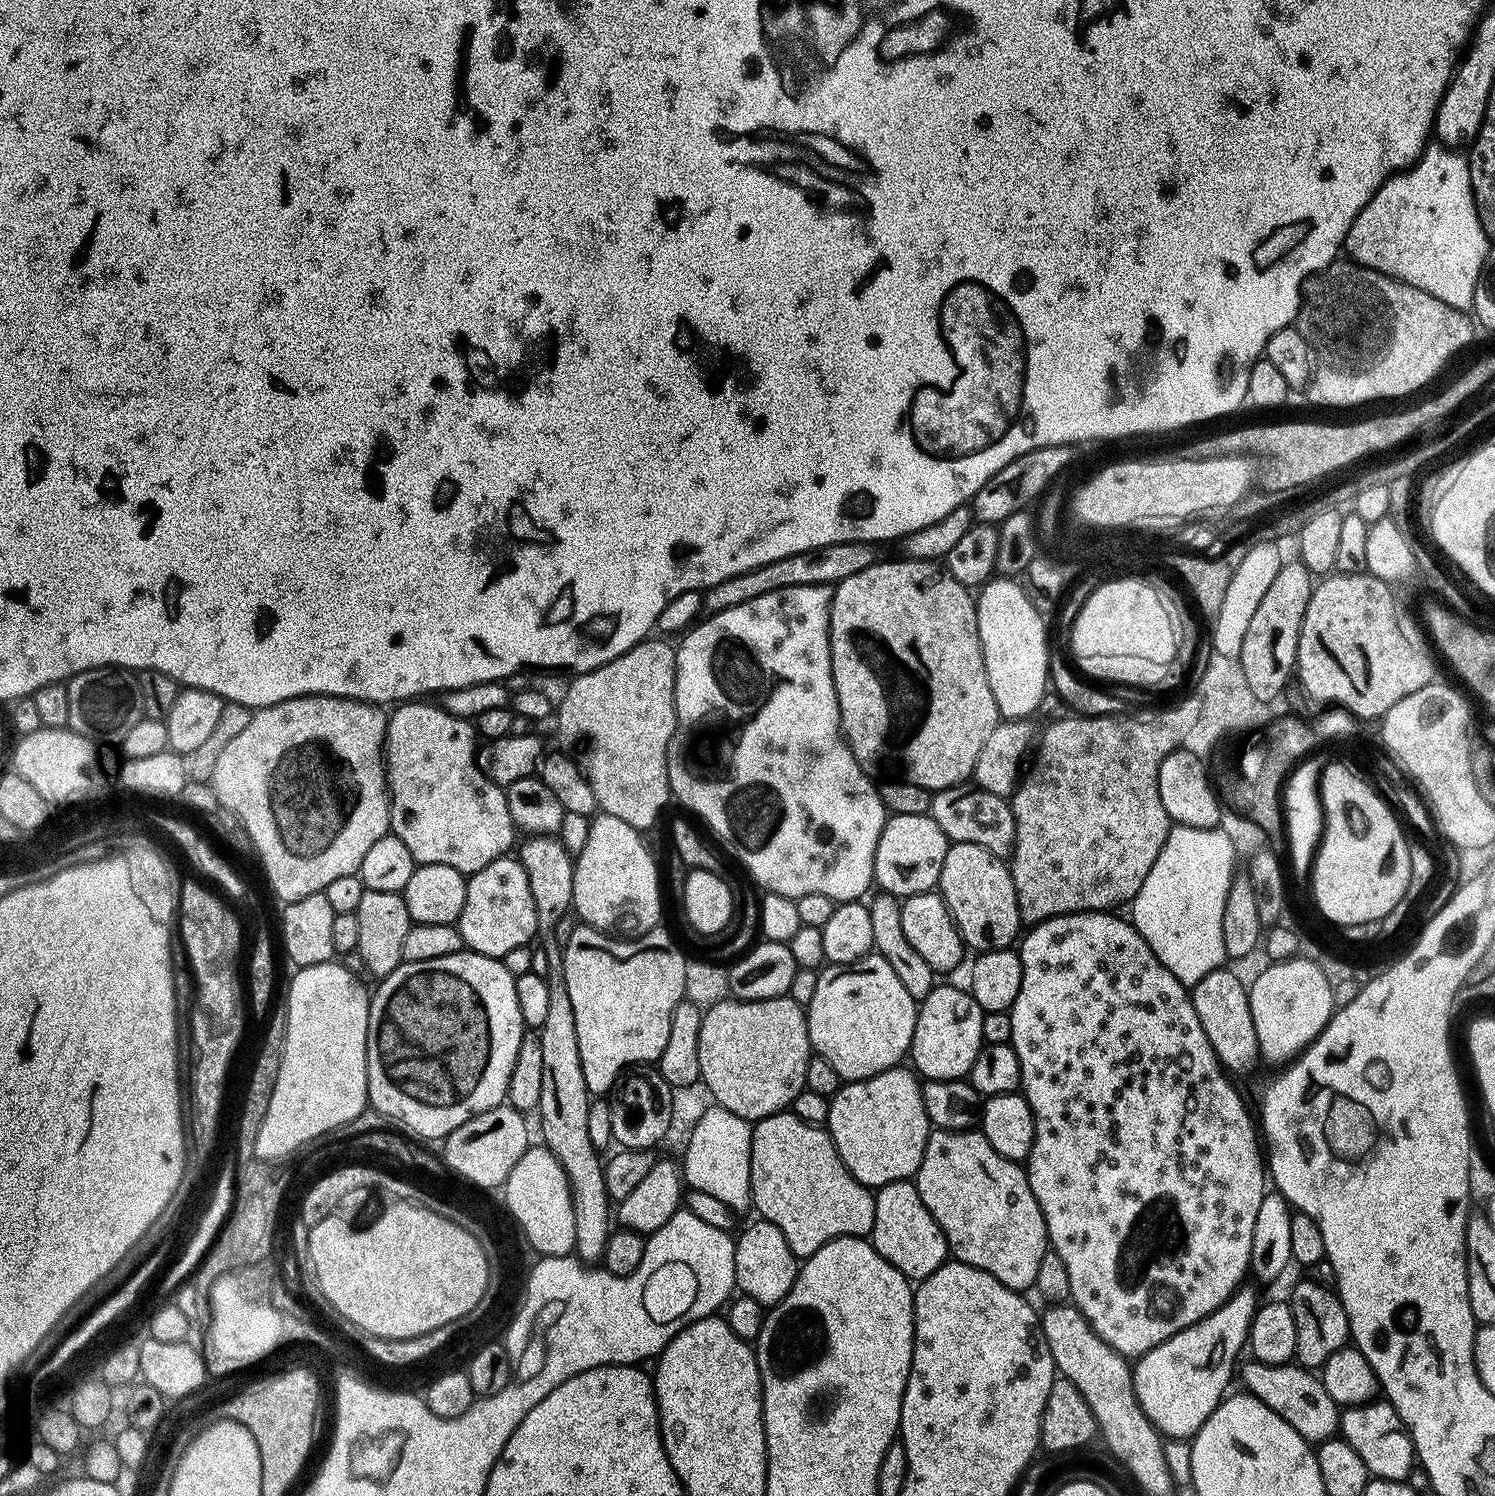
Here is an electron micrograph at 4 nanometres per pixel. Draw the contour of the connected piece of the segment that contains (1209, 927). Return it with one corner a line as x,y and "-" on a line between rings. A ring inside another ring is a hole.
1173,827
1150,874
1146,874
1146,882
1142,882
1142,890
1130,905
1130,923
1154,950
1158,962
1182,985
1197,984
1225,963
1222,914
1236,861
1235,847
1219,827

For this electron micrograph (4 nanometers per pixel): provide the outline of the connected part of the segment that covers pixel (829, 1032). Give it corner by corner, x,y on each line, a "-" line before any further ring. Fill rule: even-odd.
869,954
849,964
829,963
819,973
814,998
806,1007
813,1053
826,1058
844,1082
882,1074
909,1055
917,1011
918,1001
906,994
886,958

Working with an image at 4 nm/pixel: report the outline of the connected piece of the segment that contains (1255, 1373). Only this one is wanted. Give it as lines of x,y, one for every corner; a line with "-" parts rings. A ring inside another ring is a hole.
1245,1359
1238,1368
1238,1380
1244,1383
1243,1391
1258,1398
1278,1418
1290,1422
1298,1434
1309,1442
1323,1442
1333,1439
1340,1431
1341,1405
1326,1394
1326,1386
1315,1371
1302,1368
1295,1362
1286,1364
1263,1364
1261,1360

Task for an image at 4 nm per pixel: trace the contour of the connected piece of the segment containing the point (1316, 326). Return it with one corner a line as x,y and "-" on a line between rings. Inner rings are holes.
1337,259
1323,271
1309,276
1301,288
1301,306
1294,326
1306,340
1312,355
1312,377
1305,389
1310,403
1326,408
1346,408
1378,398
1388,400
1391,396
1404,396
1430,383
1436,372
1447,366
1448,359
1458,355
1478,333
1471,315
1446,306
1446,302
1434,298
1434,294
1362,268
1355,261
1343,260

